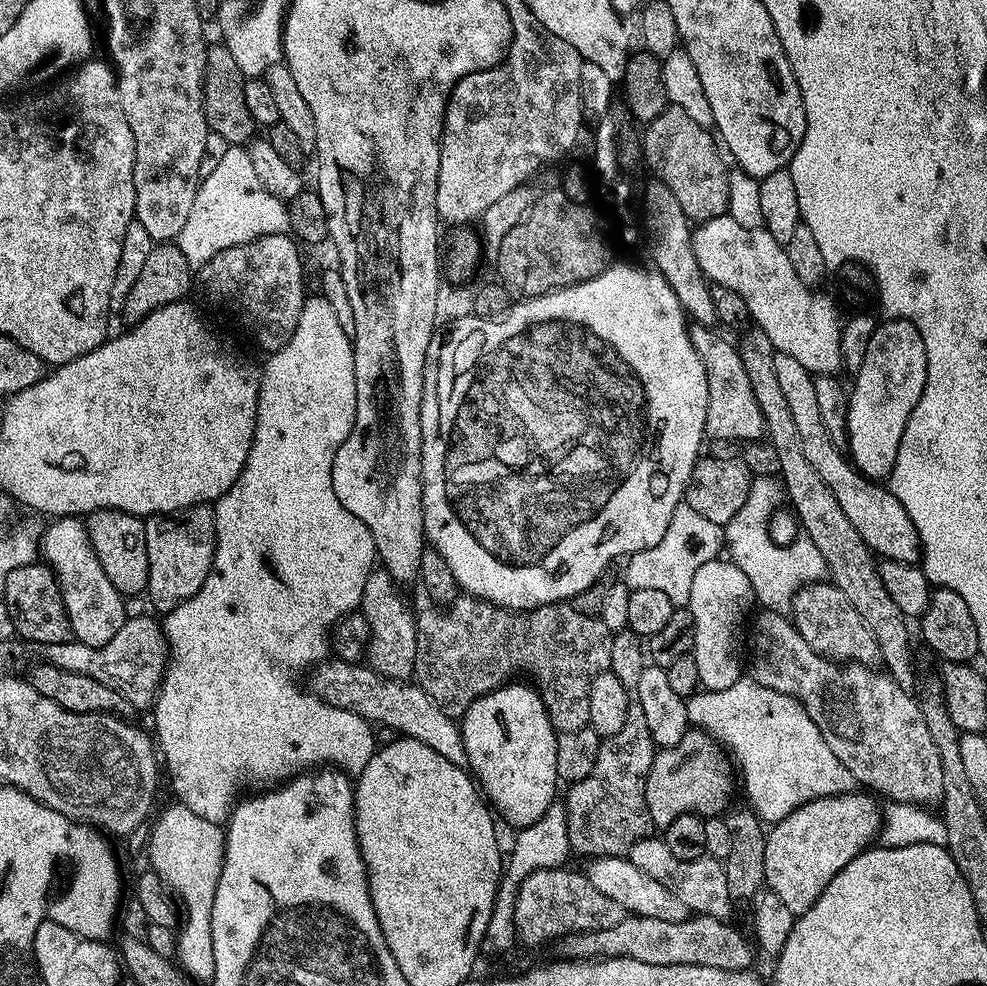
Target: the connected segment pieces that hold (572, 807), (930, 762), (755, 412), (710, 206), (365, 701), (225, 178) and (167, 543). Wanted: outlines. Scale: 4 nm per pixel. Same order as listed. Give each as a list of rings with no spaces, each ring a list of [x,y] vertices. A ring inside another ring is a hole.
[[[627,630],[615,633],[610,650],[610,670],[628,691],[626,722],[618,734],[601,739],[594,770],[571,785],[567,789],[568,800],[563,801],[572,852],[583,858],[627,857],[634,842],[644,839],[652,828],[652,819],[646,810],[646,778],[658,749],[654,738],[650,738],[650,726],[646,726],[642,702],[638,702],[638,678],[642,678],[645,667],[646,648],[641,637]]]
[[[767,610],[759,614],[761,616],[756,620],[756,633],[750,636],[751,679],[776,692],[796,697],[806,714],[810,714],[814,726],[818,726],[826,746],[834,750],[834,758],[838,758],[838,762],[842,762],[842,766],[854,774],[857,785],[881,797],[889,796],[887,799],[897,804],[939,805],[944,798],[942,758],[938,758],[938,746],[934,746],[934,738],[930,738],[930,730],[922,719],[917,697],[906,694],[906,690],[902,690],[902,686],[898,686],[898,682],[894,682],[887,671],[875,672],[877,669],[872,666],[840,663],[819,656],[810,650],[810,646],[806,646],[806,638],[798,634],[795,624],[787,615]]]
[[[693,323],[688,329],[690,342],[702,358],[708,383],[708,409],[706,410],[705,433],[716,440],[759,440],[765,435],[764,415],[754,398],[750,378],[746,375],[746,366],[740,357],[739,347],[728,340],[723,340],[711,327]]]
[[[671,106],[649,122],[643,131],[642,156],[652,167],[651,175],[670,186],[689,221],[703,222],[725,215],[730,202],[730,168],[724,165],[725,157],[718,147],[717,137],[709,129],[698,126],[698,122],[684,111]]]
[[[335,658],[325,659],[323,662],[315,665],[311,669],[307,687],[320,700],[324,700],[330,706],[341,708],[342,710],[350,710],[350,714],[358,714],[364,720],[371,722],[373,725],[385,724],[388,728],[393,728],[393,733],[399,734],[401,737],[409,740],[418,740],[426,742],[426,746],[430,746],[432,750],[438,750],[438,754],[442,754],[442,758],[446,758],[450,762],[461,766],[467,765],[468,755],[464,749],[464,739],[460,733],[459,723],[453,717],[447,714],[420,689],[419,684],[415,682],[405,682],[402,680],[390,680],[379,676],[367,663],[351,664],[345,660]]]
[[[228,146],[223,150],[220,161],[203,173],[198,194],[194,194],[190,219],[186,226],[182,226],[178,237],[182,254],[186,254],[186,262],[193,270],[210,262],[216,252],[247,244],[258,236],[289,231],[288,205],[274,198],[274,194],[267,192],[262,182],[258,182],[258,174],[254,174],[254,166],[250,166],[247,147]]]
[[[197,504],[196,507],[187,509],[186,514],[149,516],[143,523],[146,555],[149,559],[146,596],[152,599],[153,606],[160,611],[160,614],[167,614],[174,611],[182,602],[194,598],[194,594],[198,594],[198,590],[202,590],[216,557],[216,517],[208,504]]]

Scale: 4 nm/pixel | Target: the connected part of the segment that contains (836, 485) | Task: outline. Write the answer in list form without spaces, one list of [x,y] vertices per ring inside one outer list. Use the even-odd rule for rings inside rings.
[[[781,355],[776,356],[776,373],[782,386],[782,394],[790,405],[794,426],[798,426],[802,450],[806,450],[806,458],[810,458],[810,466],[814,466],[818,478],[822,478],[822,482],[830,486],[830,494],[838,498],[838,506],[842,506],[842,514],[846,514],[850,526],[858,530],[862,542],[866,542],[866,546],[877,557],[903,564],[916,564],[921,559],[922,549],[918,530],[914,530],[914,522],[910,522],[906,506],[902,506],[902,502],[894,498],[891,487],[860,475],[842,451],[841,445],[836,444],[830,434],[826,434],[826,425],[823,424],[822,414],[818,410],[818,397],[814,394],[813,373],[808,372],[806,366],[802,366],[802,362],[795,358]]]

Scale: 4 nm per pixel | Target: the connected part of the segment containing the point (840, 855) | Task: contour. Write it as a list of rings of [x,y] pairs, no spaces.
[[[864,790],[847,792],[841,796],[827,796],[814,802],[806,802],[777,824],[771,825],[765,842],[765,885],[774,894],[778,894],[778,898],[782,898],[782,902],[786,902],[786,906],[790,906],[792,912],[799,914],[810,910],[810,906],[818,902],[822,890],[830,886],[832,879],[859,852],[863,852],[877,839],[882,823],[882,804],[879,802],[881,803],[875,795]]]

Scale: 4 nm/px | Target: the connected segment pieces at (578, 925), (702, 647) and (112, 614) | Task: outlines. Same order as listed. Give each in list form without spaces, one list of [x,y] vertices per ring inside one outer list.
[[[571,867],[547,868],[530,874],[520,884],[514,902],[514,922],[519,943],[548,944],[551,940],[563,941],[565,936],[579,932],[593,932],[618,926],[625,918],[625,910],[602,890],[590,886],[587,875],[571,872]]]
[[[717,558],[714,560],[711,560],[710,562],[706,562],[706,566],[702,566],[698,569],[697,572],[694,574],[694,583],[690,585],[690,598],[688,599],[688,603],[686,605],[689,612],[692,613],[692,625],[694,626],[694,642],[692,643],[692,651],[691,655],[695,656],[696,661],[698,662],[698,678],[700,679],[700,688],[703,689],[705,692],[717,692],[718,690],[727,690],[728,687],[734,686],[734,682],[738,682],[740,679],[742,679],[742,672],[740,672],[740,651],[745,651],[746,648],[746,632],[744,636],[744,619],[748,616],[748,611],[751,610],[753,604],[754,608],[754,597],[752,594],[752,587],[750,586],[750,578],[746,578],[746,574],[742,574],[742,570],[738,570],[738,566],[734,563],[732,563],[731,559],[728,558]]]
[[[62,516],[53,519],[49,524],[52,525],[43,529],[40,538],[42,560],[56,574],[73,637],[86,646],[102,646],[110,642],[110,638],[114,638],[114,634],[118,634],[124,624],[125,597],[121,596],[113,583],[106,578],[94,546],[91,545],[88,525],[83,519]]]

